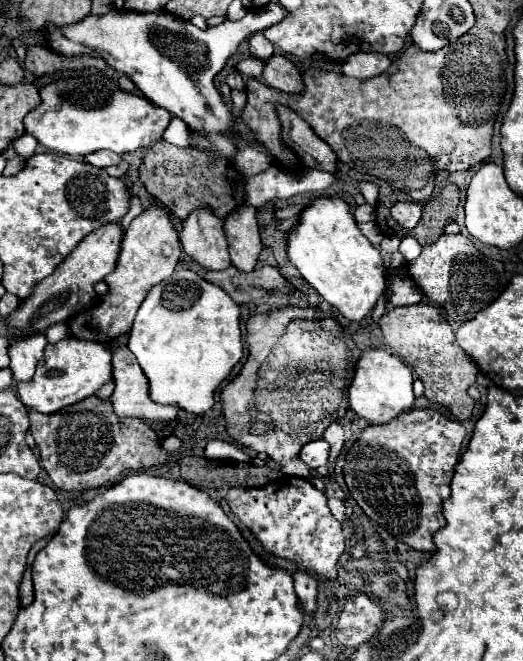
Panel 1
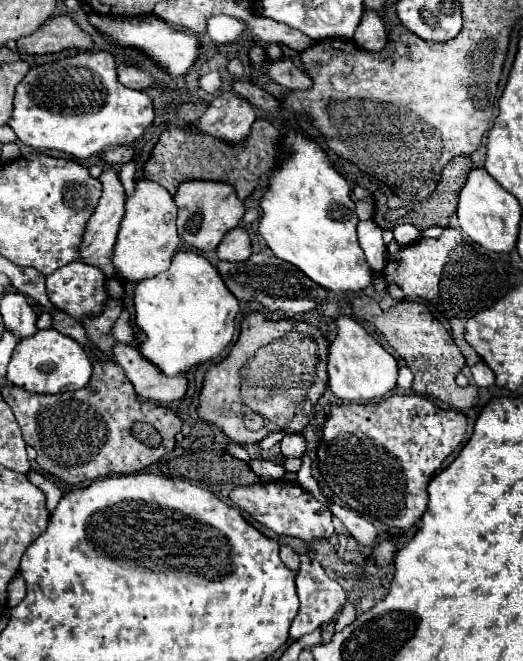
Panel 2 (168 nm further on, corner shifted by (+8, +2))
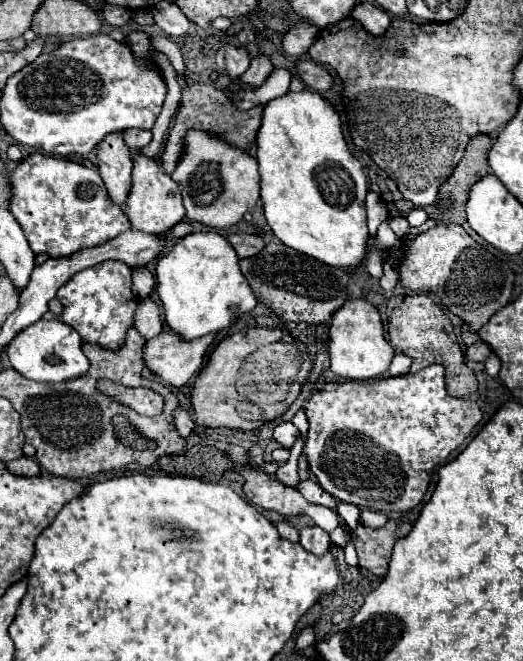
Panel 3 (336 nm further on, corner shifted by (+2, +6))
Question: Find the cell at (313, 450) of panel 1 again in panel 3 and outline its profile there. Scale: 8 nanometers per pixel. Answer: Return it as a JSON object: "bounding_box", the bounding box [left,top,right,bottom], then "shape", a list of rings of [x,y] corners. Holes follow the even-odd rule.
{"bounding_box":[274,422,300,448],"shape":[[[280,422],[274,428],[274,440],[284,448],[292,448],[292,444],[296,442],[298,436],[300,436],[300,432],[292,422]]]}

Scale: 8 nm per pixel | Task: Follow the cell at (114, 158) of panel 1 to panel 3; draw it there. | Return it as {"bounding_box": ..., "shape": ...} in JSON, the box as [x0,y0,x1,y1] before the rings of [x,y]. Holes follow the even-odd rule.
{"bounding_box":[124,128,152,150],"shape":[[[128,128],[124,132],[124,140],[126,140],[130,150],[136,150],[136,148],[146,146],[152,140],[152,132],[150,130],[140,130],[140,128]]]}

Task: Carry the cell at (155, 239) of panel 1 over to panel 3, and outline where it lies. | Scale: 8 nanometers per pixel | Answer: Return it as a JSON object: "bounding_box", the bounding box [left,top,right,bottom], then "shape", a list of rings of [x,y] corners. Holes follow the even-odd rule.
{"bounding_box":[126,150,184,234],"shape":[[[140,150],[134,154],[134,170],[132,170],[132,188],[128,192],[126,200],[126,216],[132,222],[132,228],[144,230],[144,232],[156,232],[164,234],[168,228],[184,220],[184,206],[178,184],[162,172],[162,166],[156,158],[144,156]]]}

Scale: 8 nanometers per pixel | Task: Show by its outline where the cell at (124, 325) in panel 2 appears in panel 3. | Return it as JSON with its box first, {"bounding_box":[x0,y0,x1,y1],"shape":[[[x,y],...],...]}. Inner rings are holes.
{"bounding_box":[134,298,164,340],"shape":[[[144,298],[136,310],[136,320],[134,326],[138,328],[138,332],[150,340],[154,338],[162,328],[164,328],[164,320],[162,320],[162,306],[158,302],[154,302],[152,298]]]}

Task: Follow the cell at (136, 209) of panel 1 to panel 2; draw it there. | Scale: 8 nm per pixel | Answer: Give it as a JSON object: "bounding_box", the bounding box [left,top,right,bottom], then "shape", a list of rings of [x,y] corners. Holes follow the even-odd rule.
{"bounding_box":[120,162,136,196],"shape":[[[128,162],[128,164],[122,168],[120,182],[122,182],[122,186],[124,186],[126,196],[130,196],[130,194],[134,192],[134,172],[136,172],[136,168],[134,168],[134,164],[132,164],[132,162]]]}

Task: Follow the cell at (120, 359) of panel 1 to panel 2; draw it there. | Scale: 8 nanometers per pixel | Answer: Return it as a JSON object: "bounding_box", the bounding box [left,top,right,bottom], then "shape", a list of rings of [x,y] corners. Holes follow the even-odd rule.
{"bounding_box":[112,342,186,404],"shape":[[[116,342],[112,346],[114,360],[122,366],[124,376],[132,382],[136,394],[142,400],[158,402],[158,404],[170,404],[184,396],[186,392],[186,376],[174,376],[166,378],[162,376],[148,360],[140,356],[140,352],[134,346],[126,346]]]}

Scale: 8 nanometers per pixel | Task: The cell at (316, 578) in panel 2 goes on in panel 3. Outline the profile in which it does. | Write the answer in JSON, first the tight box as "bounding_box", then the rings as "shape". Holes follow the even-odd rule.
{"bounding_box":[298,526,330,554],"shape":[[[304,526],[298,530],[300,534],[300,544],[314,554],[324,554],[330,546],[330,536],[326,530],[318,528],[318,526]]]}

